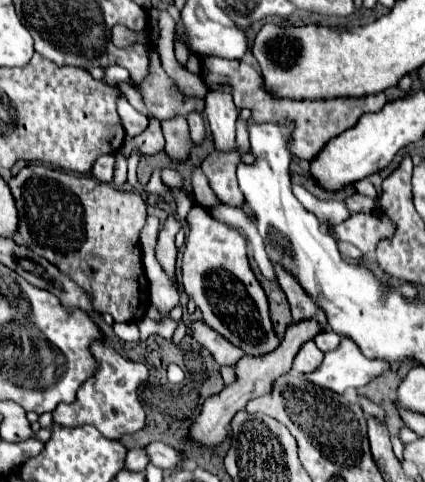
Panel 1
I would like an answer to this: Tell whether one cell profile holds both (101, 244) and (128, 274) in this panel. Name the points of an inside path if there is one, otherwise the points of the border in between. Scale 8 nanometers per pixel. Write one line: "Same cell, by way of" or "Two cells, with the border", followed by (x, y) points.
Same cell, by way of (111, 260)

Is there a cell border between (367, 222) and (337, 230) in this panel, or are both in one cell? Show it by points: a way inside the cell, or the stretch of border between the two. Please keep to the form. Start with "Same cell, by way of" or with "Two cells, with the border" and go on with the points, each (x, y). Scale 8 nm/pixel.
Same cell, by way of (365, 217), (356, 225), (345, 236)

